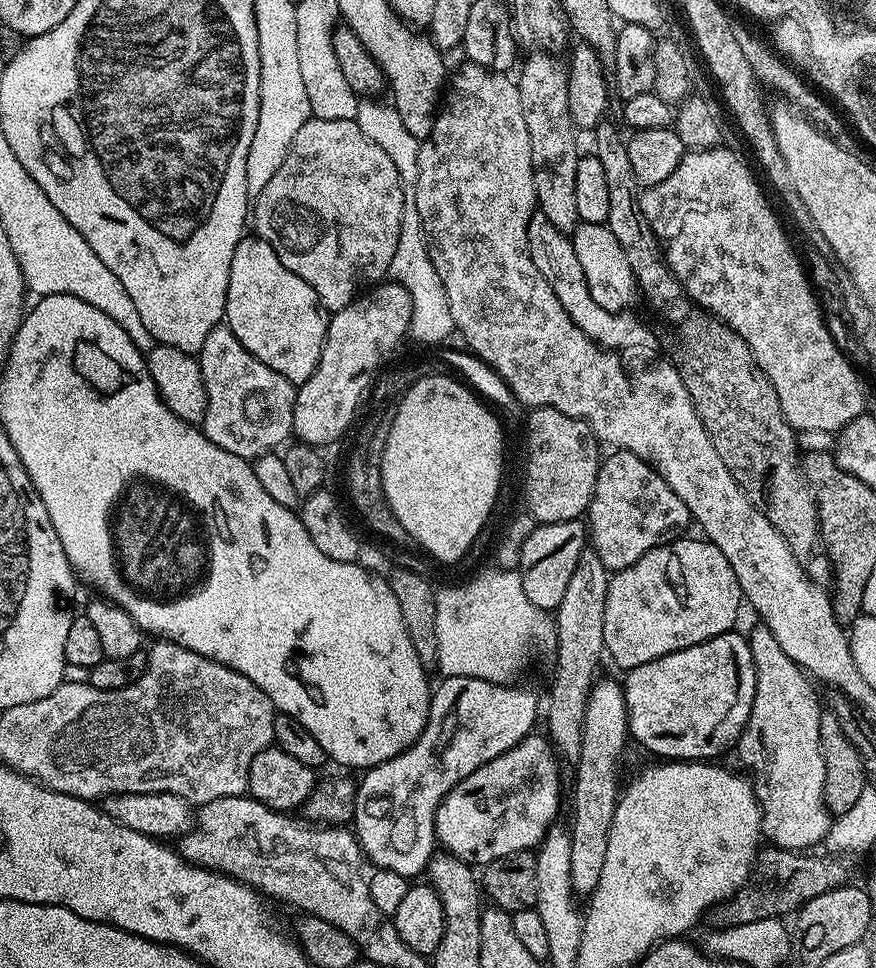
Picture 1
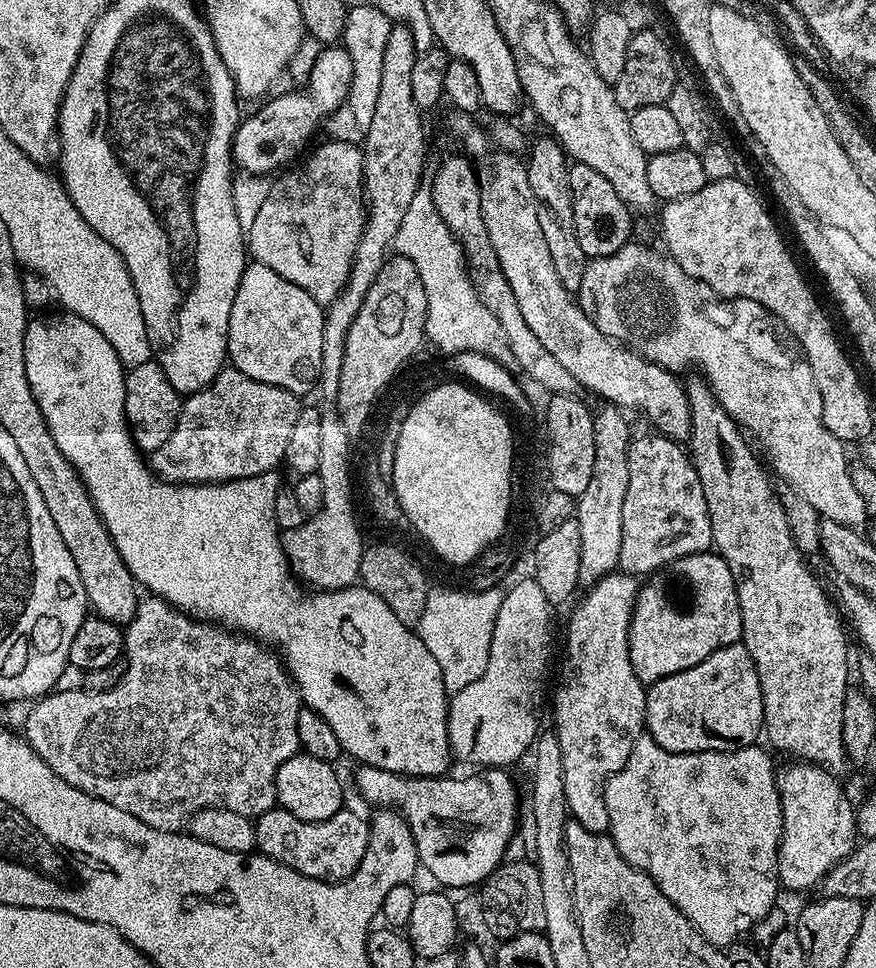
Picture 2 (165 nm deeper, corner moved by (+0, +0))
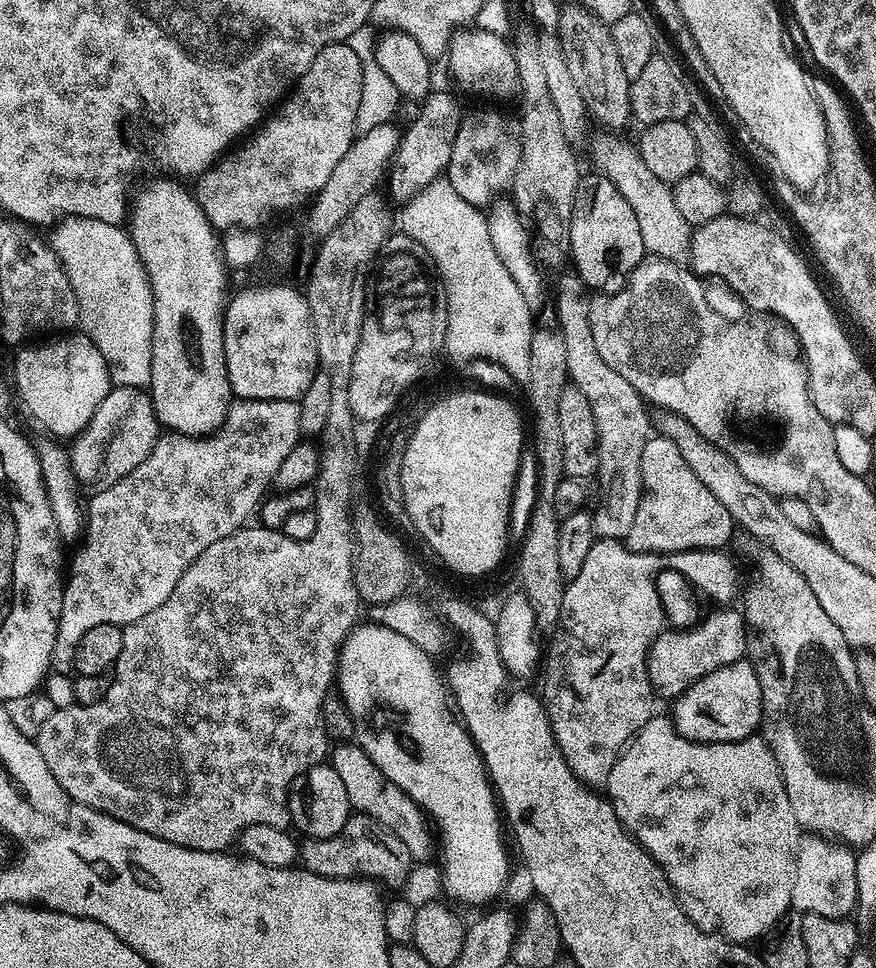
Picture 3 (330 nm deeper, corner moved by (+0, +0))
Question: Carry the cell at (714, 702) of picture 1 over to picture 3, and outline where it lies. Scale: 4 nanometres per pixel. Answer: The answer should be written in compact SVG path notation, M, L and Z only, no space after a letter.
M745 658L706 674L677 696L670 719L679 736L699 744L729 744L745 740L762 724L762 690L751 660Z

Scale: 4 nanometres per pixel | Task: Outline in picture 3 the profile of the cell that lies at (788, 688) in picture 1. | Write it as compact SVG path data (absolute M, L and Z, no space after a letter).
M804 834L800 838L800 849L796 855L796 877L792 908L803 914L822 914L822 918L845 919L856 906L856 852L849 845L837 842L824 834Z

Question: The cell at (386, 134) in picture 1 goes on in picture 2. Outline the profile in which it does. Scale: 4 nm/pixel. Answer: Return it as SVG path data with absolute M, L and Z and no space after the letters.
M353 3L346 14L346 26L342 47L350 54L352 73L346 105L354 114L357 126L366 129L374 119L374 106L378 106L378 90L382 87L382 58L386 50L386 38L390 38L393 21L374 6Z

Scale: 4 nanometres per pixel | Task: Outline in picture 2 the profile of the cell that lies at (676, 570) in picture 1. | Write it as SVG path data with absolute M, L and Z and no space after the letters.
M709 550L683 556L676 561L674 571L684 579L688 592L692 595L692 605L688 612L679 612L668 601L664 588L660 584L648 584L636 593L632 621L628 631L628 653L630 654L630 666L634 666L634 674L646 686L651 686L670 674L678 674L682 670L690 670L698 666L710 654L722 650L731 644L741 643L744 631L742 630L742 610L738 602L738 590L734 586L734 574L730 574L730 566L715 551Z

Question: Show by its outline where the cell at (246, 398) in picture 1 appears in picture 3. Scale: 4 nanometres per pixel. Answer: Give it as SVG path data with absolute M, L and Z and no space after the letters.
M236 398L228 407L228 413L222 426L215 432L207 436L184 436L180 432L169 431L167 434L161 435L155 446L152 447L151 454L141 464L134 466L134 470L130 470L130 474L126 474L121 480L113 480L111 484L101 487L97 491L100 493L92 501L87 501L86 537L82 542L84 546L80 553L73 560L71 557L70 560L70 575L64 585L60 625L56 635L56 645L52 651L53 665L60 670L67 669L71 665L78 642L82 638L82 634L86 634L86 630L94 630L94 626L102 626L103 624L119 624L121 626L133 624L138 622L138 618L142 618L142 614L150 614L150 610L162 606L162 602L166 602L166 598L170 598L170 594L174 594L174 586L178 586L178 578L182 578L182 574L191 566L194 558L198 558L198 554L202 554L202 550L206 550L206 546L218 542L218 538L226 538L230 534L234 534L239 528L245 527L249 523L248 515L255 508L257 511L261 507L262 501L269 495L278 474L278 466L282 466L282 462L286 462L286 458L290 458L294 446L301 443L301 440L300 405L297 401Z

